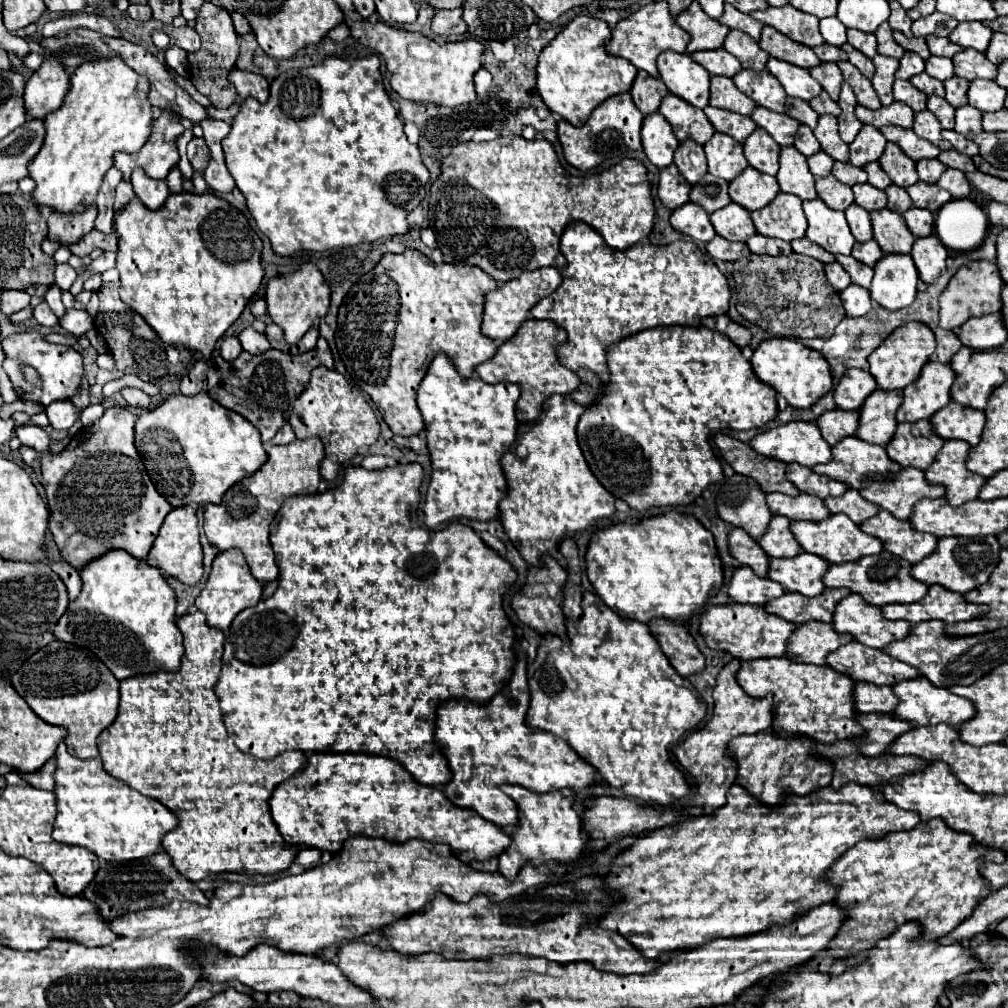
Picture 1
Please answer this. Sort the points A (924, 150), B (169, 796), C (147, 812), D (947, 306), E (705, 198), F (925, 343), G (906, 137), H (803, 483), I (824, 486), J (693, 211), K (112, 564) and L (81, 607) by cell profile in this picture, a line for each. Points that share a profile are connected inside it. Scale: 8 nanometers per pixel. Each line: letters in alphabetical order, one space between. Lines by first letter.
A G
B
C
D
E
F
H I
J
K L

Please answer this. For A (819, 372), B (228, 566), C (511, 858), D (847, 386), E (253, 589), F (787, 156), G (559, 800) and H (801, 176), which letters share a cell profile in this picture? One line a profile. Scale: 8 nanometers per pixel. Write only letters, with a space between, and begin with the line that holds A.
A
B E
C G
D
F H

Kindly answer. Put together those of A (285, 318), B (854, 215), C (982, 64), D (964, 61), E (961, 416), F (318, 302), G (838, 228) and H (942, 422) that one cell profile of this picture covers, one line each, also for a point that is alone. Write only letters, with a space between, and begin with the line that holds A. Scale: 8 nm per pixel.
A F
B
C D
E H
G

